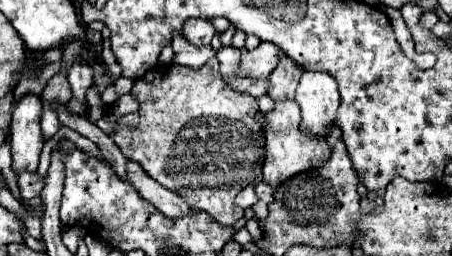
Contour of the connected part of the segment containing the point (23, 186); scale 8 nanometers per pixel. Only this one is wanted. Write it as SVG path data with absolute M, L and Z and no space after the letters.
M21 171L19 179L17 179L19 191L23 199L33 199L39 197L41 187L43 187L43 177L39 177L37 173L29 173L29 171Z

